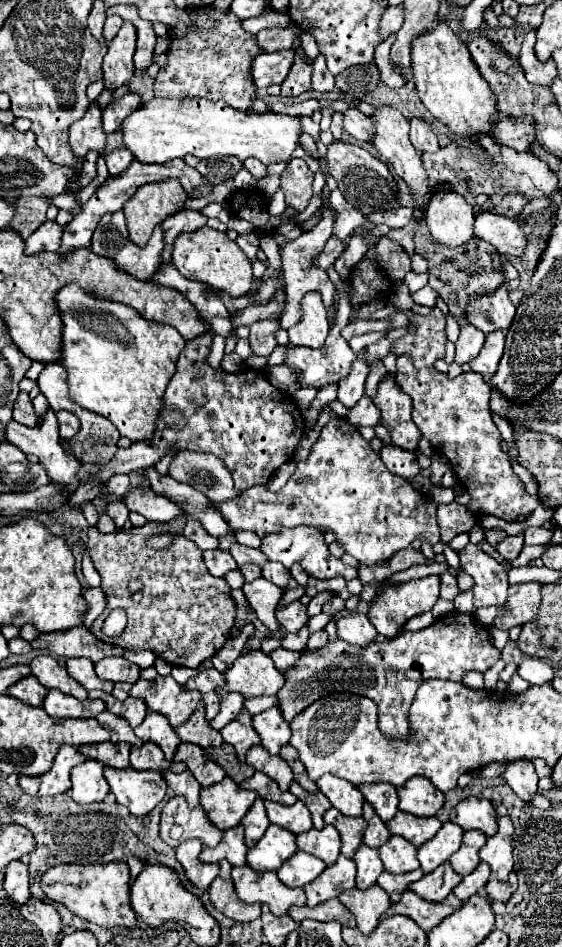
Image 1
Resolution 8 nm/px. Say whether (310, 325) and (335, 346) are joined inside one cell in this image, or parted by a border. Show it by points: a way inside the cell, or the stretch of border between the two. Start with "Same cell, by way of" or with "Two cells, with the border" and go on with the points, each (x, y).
Two cells, with the border (289, 344), (292, 344), (293, 346), (302, 346), (309, 348), (323, 347), (324, 343), (326, 342), (327, 336), (329, 335), (329, 328)

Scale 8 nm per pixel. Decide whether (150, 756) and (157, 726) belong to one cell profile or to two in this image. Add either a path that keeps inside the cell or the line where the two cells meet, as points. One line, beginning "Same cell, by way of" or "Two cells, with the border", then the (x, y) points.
Two cells, with the border (142, 742), (152, 742), (155, 746), (160, 747), (160, 749), (164, 752), (165, 758), (169, 762), (171, 762)

